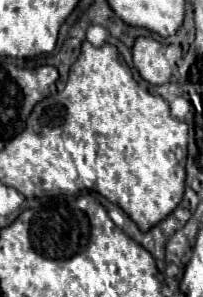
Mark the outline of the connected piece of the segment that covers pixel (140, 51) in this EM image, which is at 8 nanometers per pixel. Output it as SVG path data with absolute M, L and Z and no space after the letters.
M137 38L133 46L133 64L149 84L165 84L171 78L171 64L163 54L165 46L153 38Z

